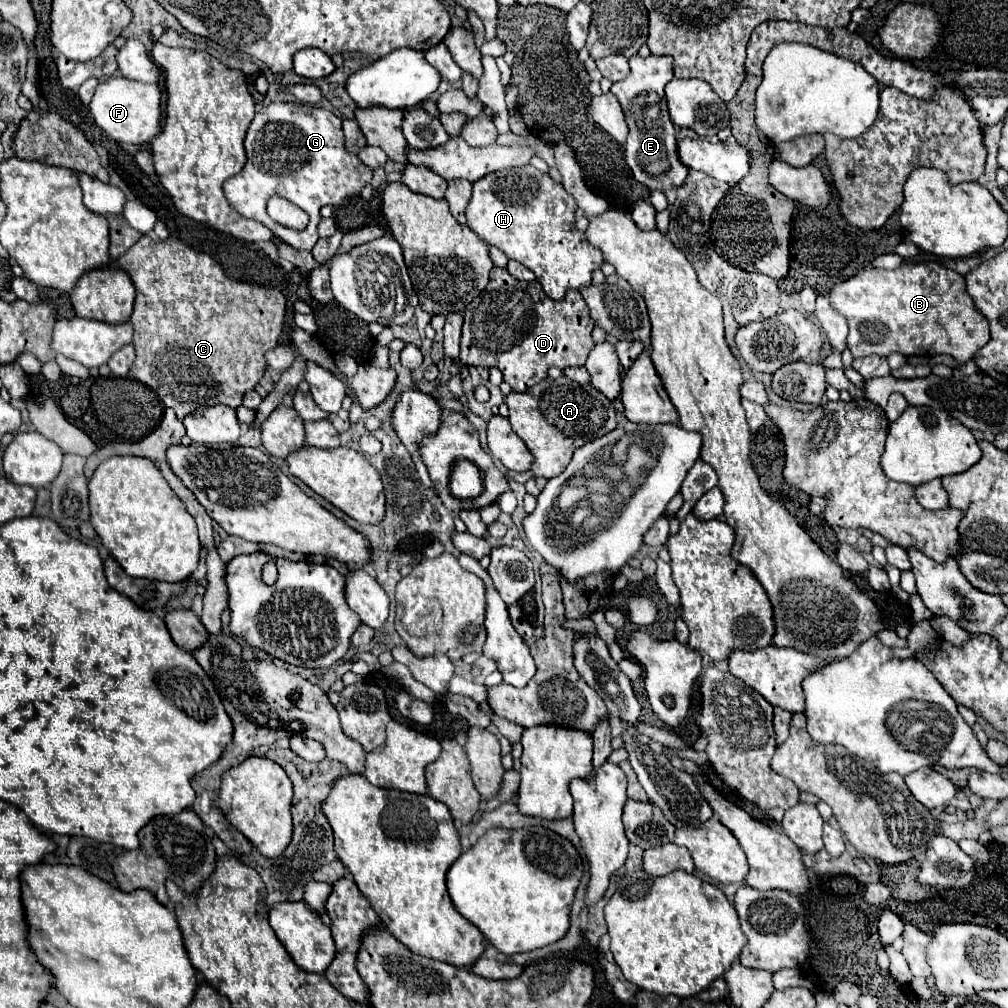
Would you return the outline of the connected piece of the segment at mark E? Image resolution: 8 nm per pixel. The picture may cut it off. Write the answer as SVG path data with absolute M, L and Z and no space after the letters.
M648 56L630 58L630 74L612 84L610 92L618 98L624 108L624 116L630 128L626 140L626 164L632 170L634 178L648 186L650 190L666 192L670 188L678 188L684 184L688 168L680 164L676 156L676 138L674 126L668 116L664 84L672 80L672 56Z

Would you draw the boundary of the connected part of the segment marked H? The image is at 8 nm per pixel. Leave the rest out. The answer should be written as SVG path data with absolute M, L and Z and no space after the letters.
M522 166L492 172L476 180L466 218L480 240L530 268L546 296L562 300L568 290L590 286L592 272L604 264L602 252L582 240L578 230L574 230L574 210L574 198L558 182L532 166Z

